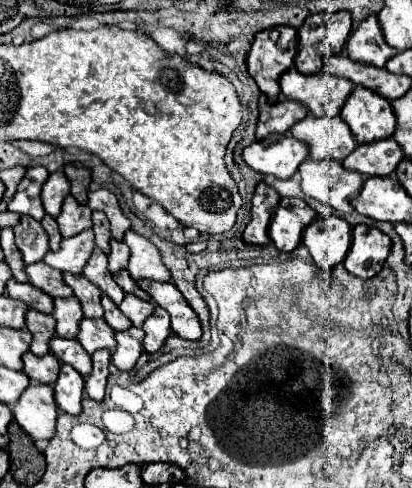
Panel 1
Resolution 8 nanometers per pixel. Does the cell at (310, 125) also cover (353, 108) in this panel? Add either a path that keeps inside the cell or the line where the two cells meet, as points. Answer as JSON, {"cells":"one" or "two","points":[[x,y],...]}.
{"cells":"two","points":[[340,115],[349,125],[358,144]]}

